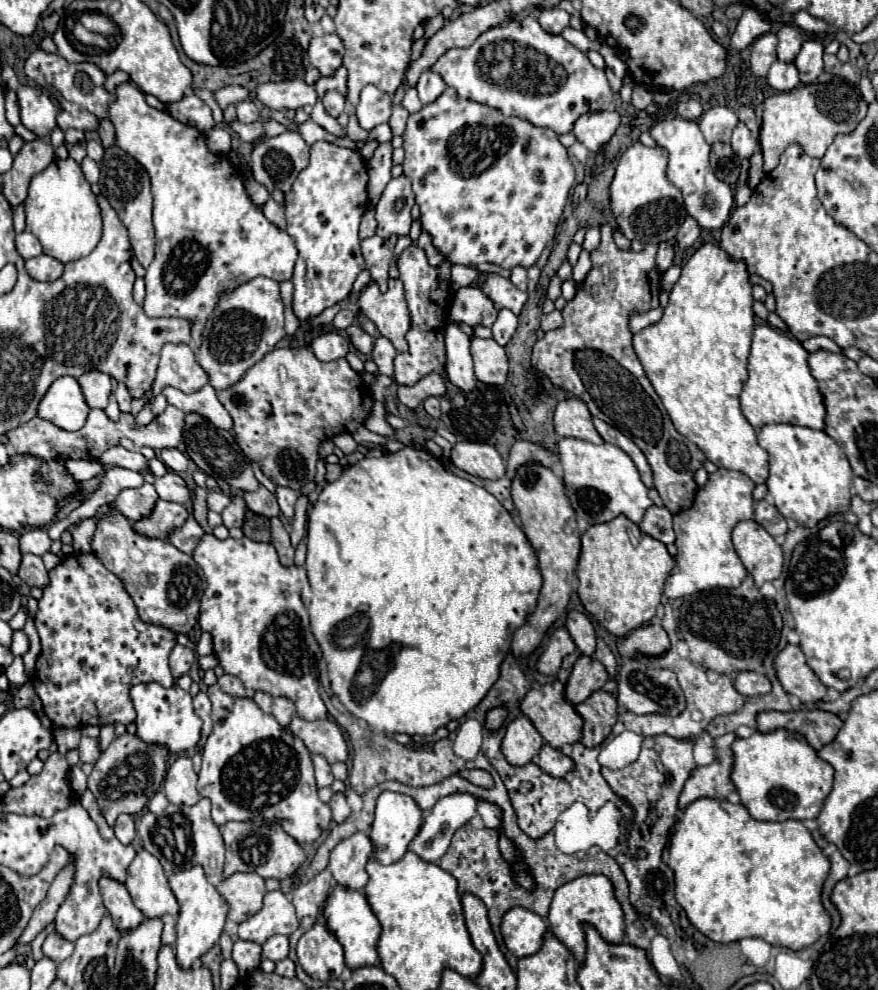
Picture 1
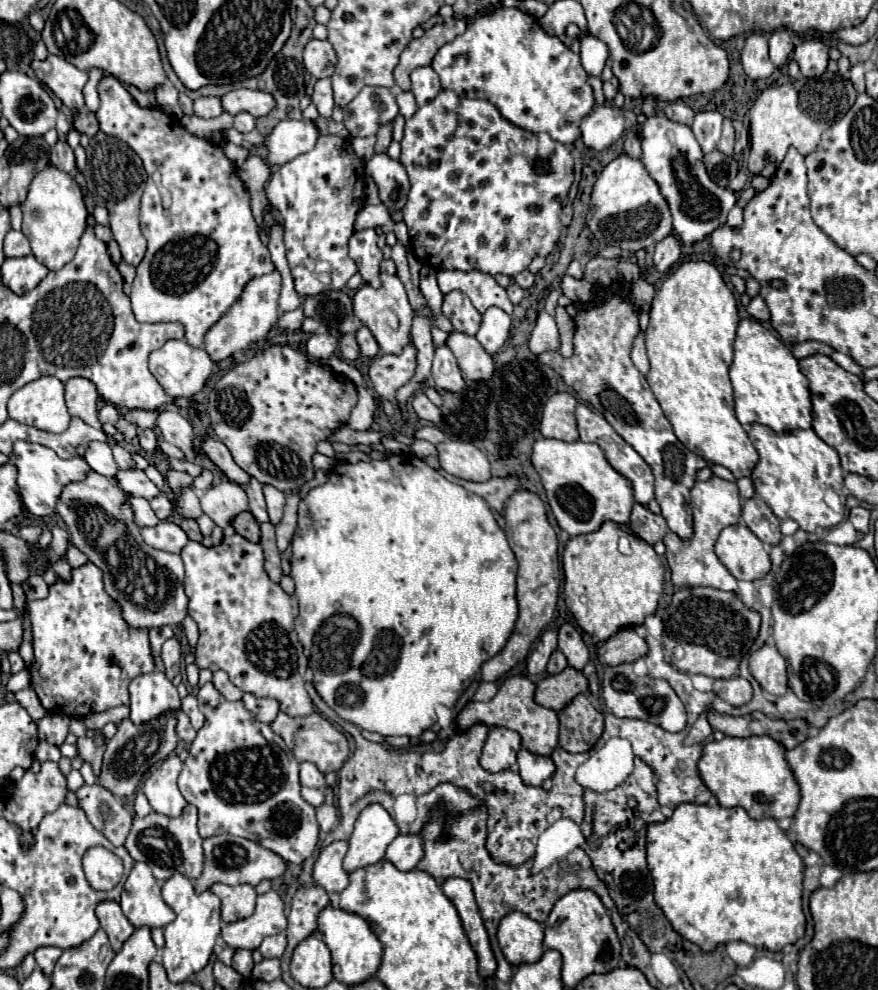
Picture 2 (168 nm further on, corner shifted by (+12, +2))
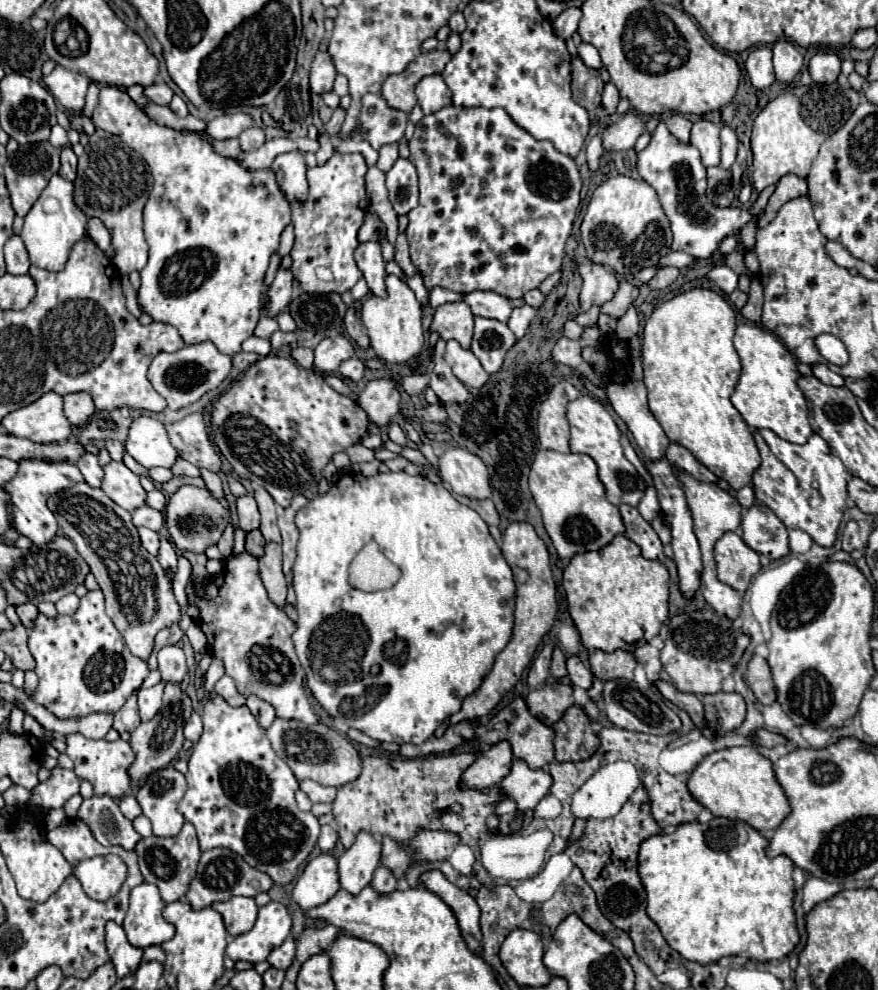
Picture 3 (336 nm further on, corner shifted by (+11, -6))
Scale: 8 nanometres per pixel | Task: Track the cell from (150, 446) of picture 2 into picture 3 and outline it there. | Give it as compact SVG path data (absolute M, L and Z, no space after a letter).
M147 415L133 419L125 449L145 469L171 467L177 459L177 451L167 437L165 425Z

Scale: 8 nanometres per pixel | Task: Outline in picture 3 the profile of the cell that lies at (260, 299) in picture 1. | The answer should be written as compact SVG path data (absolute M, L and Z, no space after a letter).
M279 269L275 281L271 283L271 289L267 293L267 305L265 305L265 313L267 315L277 315L279 311L283 311L291 299L293 293L293 273L291 269Z

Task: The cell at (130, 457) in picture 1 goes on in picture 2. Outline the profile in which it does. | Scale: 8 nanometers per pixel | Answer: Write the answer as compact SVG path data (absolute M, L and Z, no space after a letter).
M92 441L88 451L84 453L84 459L92 467L92 471L104 475L104 477L114 477L118 473L118 463L112 455L112 447L108 443Z

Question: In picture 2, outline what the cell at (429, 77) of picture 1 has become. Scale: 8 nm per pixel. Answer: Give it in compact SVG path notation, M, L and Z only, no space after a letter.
M418 67L416 71L412 71L412 89L410 91L414 93L418 105L424 105L430 99L434 99L440 89L442 89L440 79L432 71L432 67Z

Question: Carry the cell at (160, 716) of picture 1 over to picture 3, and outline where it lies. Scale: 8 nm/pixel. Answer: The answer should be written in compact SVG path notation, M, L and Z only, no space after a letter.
M159 683L151 689L141 689L139 691L141 721L151 721L157 715L157 711L161 709L161 695L163 695L163 683Z

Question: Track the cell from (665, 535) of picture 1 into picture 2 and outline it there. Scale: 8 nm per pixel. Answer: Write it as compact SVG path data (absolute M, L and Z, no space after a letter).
M636 503L630 517L630 531L646 543L654 545L656 541L662 541L662 537L668 533L668 525L662 515L656 515L648 507Z

